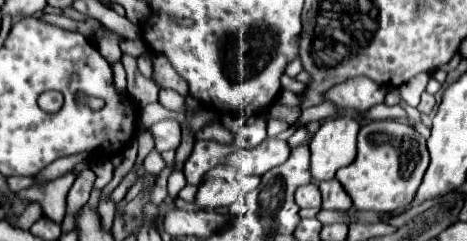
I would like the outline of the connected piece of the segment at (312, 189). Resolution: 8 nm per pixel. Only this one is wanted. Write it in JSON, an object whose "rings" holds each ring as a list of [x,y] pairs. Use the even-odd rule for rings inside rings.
{"rings":[[[314,183],[298,187],[294,199],[296,199],[296,205],[300,209],[304,209],[304,207],[320,207],[320,203],[322,203],[320,193],[318,193],[318,185],[314,185]]]}

